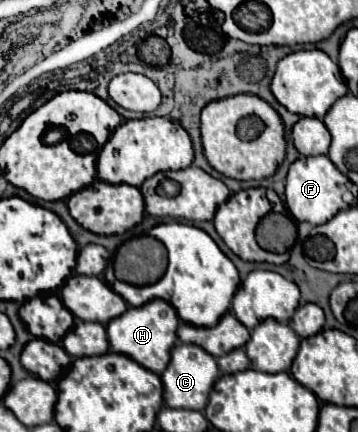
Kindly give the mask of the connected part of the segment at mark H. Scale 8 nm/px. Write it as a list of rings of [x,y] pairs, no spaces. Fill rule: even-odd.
[[[155,299],[141,307],[129,307],[121,317],[115,317],[107,325],[107,337],[115,353],[127,355],[135,359],[139,365],[143,365],[145,369],[161,375],[165,371],[165,365],[169,363],[171,349],[177,343],[177,327],[179,327],[179,317],[173,305]]]

